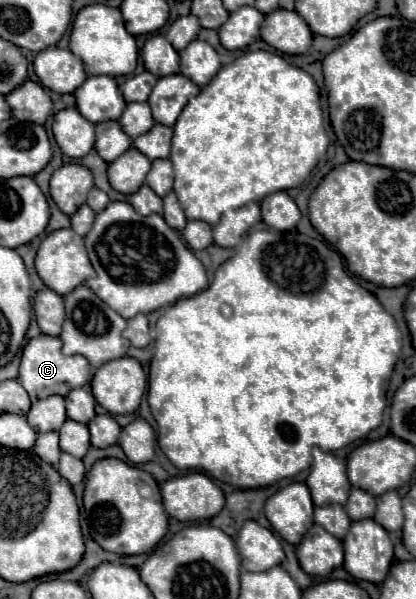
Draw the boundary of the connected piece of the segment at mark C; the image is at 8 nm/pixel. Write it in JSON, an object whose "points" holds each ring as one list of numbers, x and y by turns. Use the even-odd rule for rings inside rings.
{"points":[[38,336,32,338,24,350,20,360,20,384,26,388,30,398,48,398,48,396,66,396,74,388,82,388,92,378,90,364,84,356,64,356,62,354,62,340,54,336]]}

